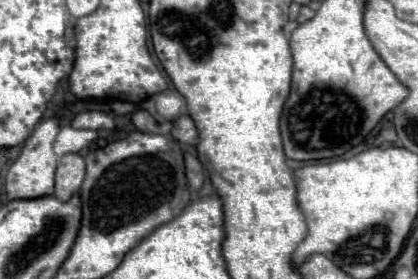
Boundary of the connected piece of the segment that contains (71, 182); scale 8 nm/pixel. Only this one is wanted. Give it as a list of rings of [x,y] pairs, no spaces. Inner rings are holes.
[[[64,154],[56,168],[56,188],[54,196],[66,202],[72,194],[80,190],[84,182],[84,158],[80,154]]]

